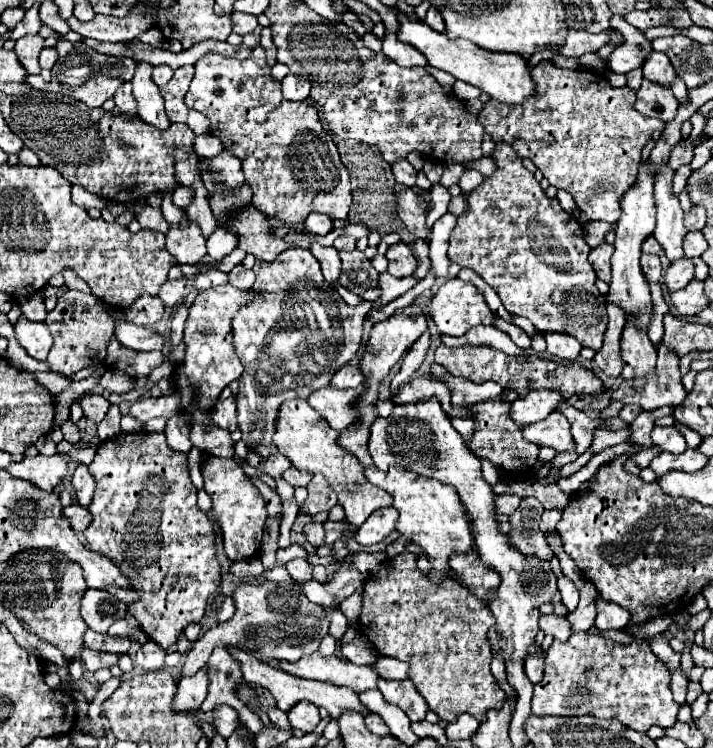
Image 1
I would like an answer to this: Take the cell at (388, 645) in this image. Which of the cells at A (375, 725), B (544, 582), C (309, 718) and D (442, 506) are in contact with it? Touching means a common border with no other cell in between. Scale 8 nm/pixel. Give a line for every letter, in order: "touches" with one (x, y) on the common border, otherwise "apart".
A: apart
B: touches (490, 628)
C: apart
D: touches (435, 581)

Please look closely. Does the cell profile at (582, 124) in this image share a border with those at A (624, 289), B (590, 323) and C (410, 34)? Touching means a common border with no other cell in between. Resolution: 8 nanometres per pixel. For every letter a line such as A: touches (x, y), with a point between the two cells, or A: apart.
A: touches (627, 189)
B: touches (512, 147)
C: touches (524, 100)

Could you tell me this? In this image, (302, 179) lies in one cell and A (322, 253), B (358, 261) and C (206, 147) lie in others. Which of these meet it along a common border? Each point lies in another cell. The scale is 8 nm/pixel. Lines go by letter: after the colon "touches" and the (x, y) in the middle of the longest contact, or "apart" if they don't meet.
A: apart
B: apart
C: touches (219, 138)

